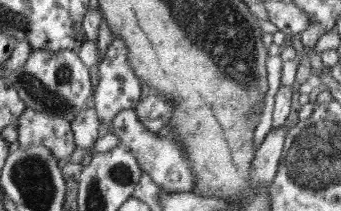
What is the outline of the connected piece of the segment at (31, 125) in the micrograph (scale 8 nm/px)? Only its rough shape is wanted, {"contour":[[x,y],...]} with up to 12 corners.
{"contour":[[27,108],[20,147],[43,145],[57,160],[76,148],[72,124]]}

